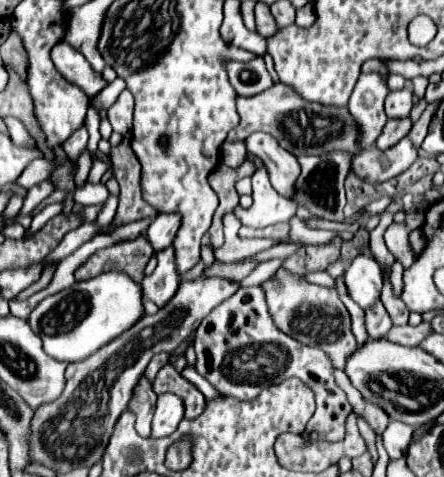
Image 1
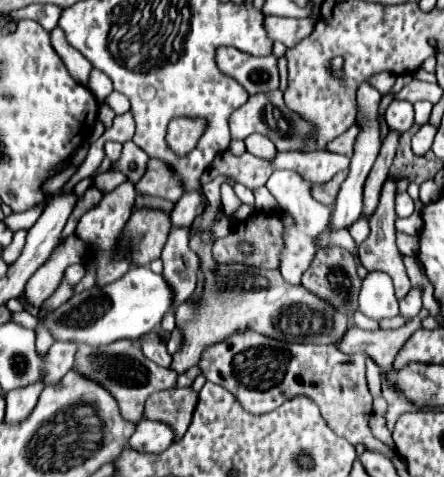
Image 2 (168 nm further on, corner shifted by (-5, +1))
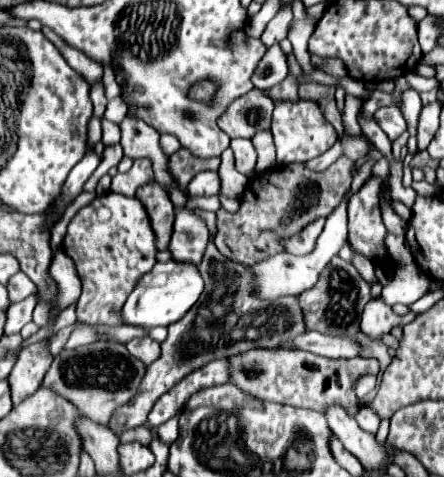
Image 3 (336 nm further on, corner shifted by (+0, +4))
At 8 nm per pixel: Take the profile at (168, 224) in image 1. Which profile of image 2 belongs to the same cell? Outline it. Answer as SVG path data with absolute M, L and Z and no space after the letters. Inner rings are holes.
M182 195L182 199L174 205L170 213L172 227L190 227L198 215L204 211L204 197L202 195Z

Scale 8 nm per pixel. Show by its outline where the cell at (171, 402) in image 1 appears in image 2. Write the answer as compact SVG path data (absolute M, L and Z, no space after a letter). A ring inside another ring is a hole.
M150 421L150 423L140 423L140 427L136 427L128 445L134 449L160 453L168 449L172 441L174 441L174 429L168 423Z

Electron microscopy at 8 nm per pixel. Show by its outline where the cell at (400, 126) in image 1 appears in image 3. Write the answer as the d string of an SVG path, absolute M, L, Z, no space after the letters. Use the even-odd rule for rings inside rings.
M371 178L349 200L349 234L347 242L355 254L369 258L381 268L393 268L393 258L387 252L387 228L379 210L381 180Z

